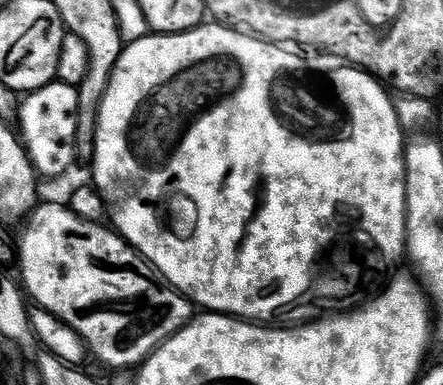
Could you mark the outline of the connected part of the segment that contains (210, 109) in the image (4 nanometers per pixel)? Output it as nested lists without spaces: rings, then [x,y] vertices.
[[[202,24],[195,30],[186,30],[184,34],[159,34],[150,33],[137,42],[128,43],[121,53],[121,58],[114,66],[114,70],[109,77],[109,85],[102,97],[101,108],[97,113],[96,141],[93,143],[93,156],[91,166],[93,166],[92,185],[95,187],[101,199],[105,201],[105,208],[108,217],[113,217],[112,225],[116,233],[120,234],[173,289],[188,297],[189,301],[198,307],[214,314],[228,314],[234,318],[242,320],[269,320],[273,318],[273,313],[277,311],[277,306],[285,306],[285,302],[293,302],[305,286],[309,286],[309,266],[313,266],[313,254],[325,247],[329,242],[331,234],[338,225],[337,217],[340,214],[347,215],[350,219],[362,217],[364,219],[365,231],[369,232],[371,240],[376,240],[380,246],[385,246],[389,254],[404,255],[407,250],[407,235],[405,233],[405,148],[407,138],[404,138],[401,122],[397,118],[397,108],[394,99],[389,99],[390,91],[372,73],[361,68],[345,66],[343,70],[333,70],[326,78],[312,78],[309,70],[305,67],[305,62],[297,54],[292,54],[289,50],[284,50],[281,46],[276,46],[273,42],[265,42],[264,37],[252,38],[246,34],[240,34],[234,30],[220,24]]]

